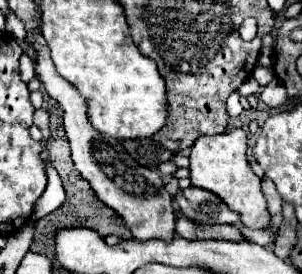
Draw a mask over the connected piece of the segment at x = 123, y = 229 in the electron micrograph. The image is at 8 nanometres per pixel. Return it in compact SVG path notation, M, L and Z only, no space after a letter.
M47 138L45 140L45 148L49 152L49 162L53 164L53 168L57 170L57 174L61 176L63 180L63 188L67 192L67 200L63 202L61 208L57 208L55 212L51 212L49 216L41 218L37 224L35 224L35 240L31 244L31 252L37 252L37 254L45 254L45 256L53 256L53 236L61 230L61 228L89 228L89 230L95 230L99 236L109 236L109 234L115 234L119 236L121 240L131 240L131 232L129 228L125 226L125 222L113 212L109 210L109 206L105 206L97 196L95 192L91 190L91 186L81 178L81 174L75 170L75 164L71 160L71 150L69 150L69 142L67 138Z

